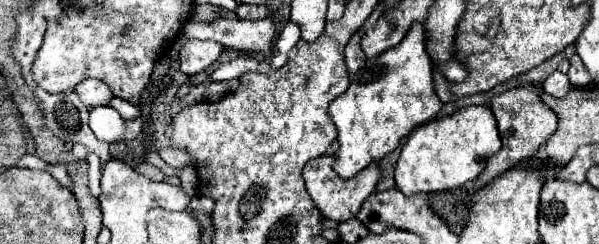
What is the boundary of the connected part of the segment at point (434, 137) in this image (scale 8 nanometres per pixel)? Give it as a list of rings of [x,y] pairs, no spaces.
[[[467,106],[441,120],[427,122],[411,132],[395,166],[395,184],[405,194],[459,188],[475,180],[489,156],[501,148],[501,136],[489,106]]]

